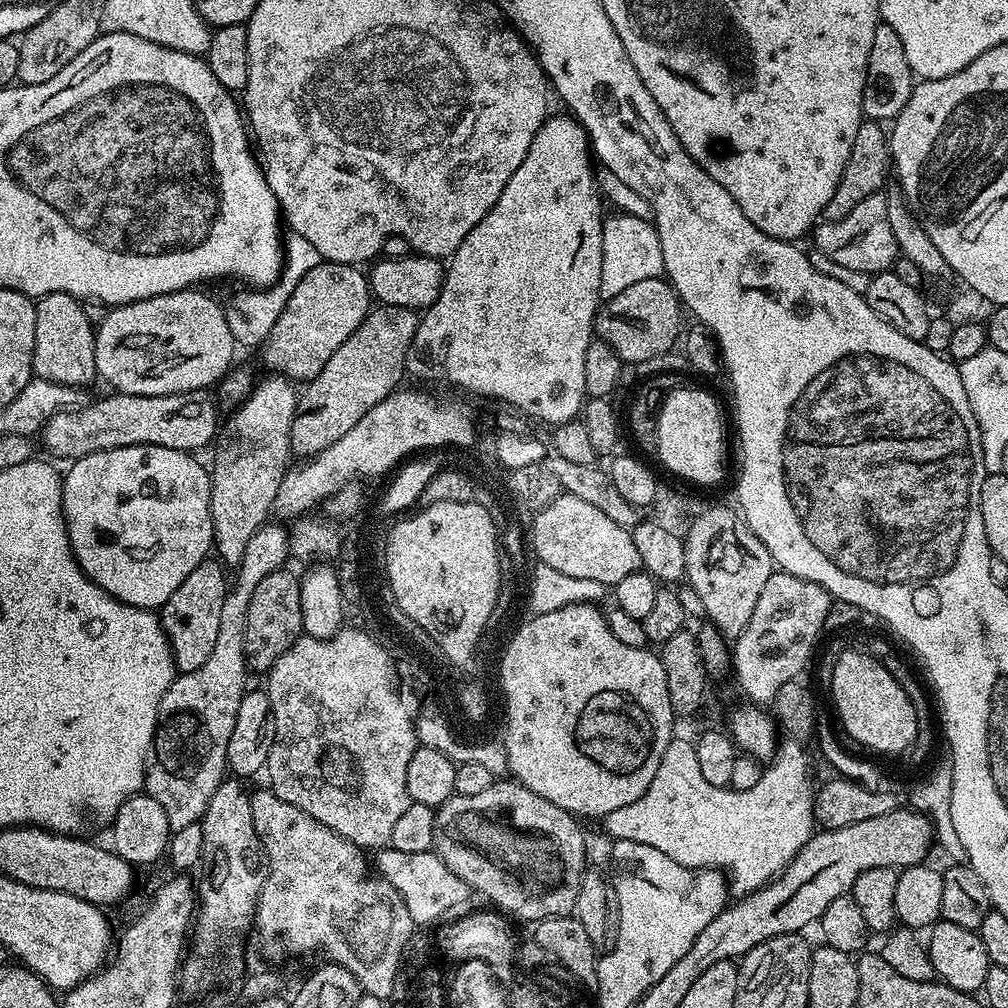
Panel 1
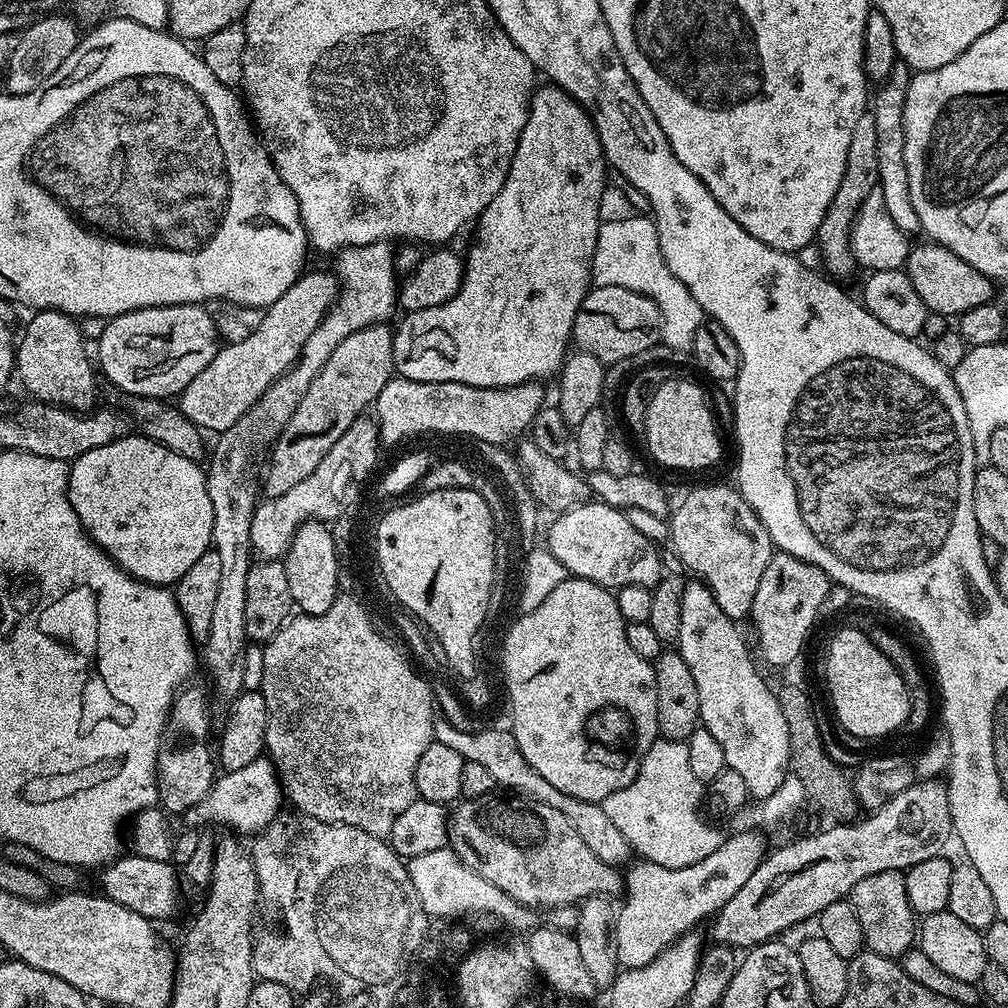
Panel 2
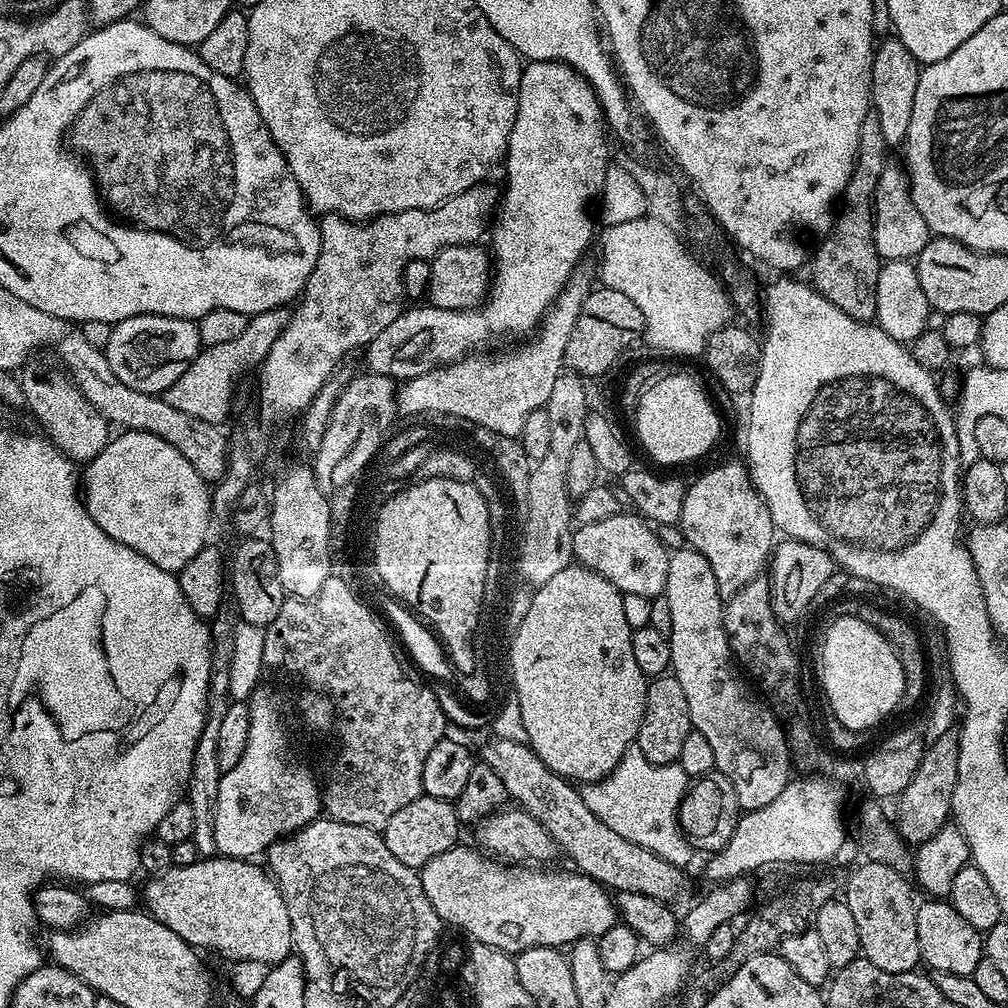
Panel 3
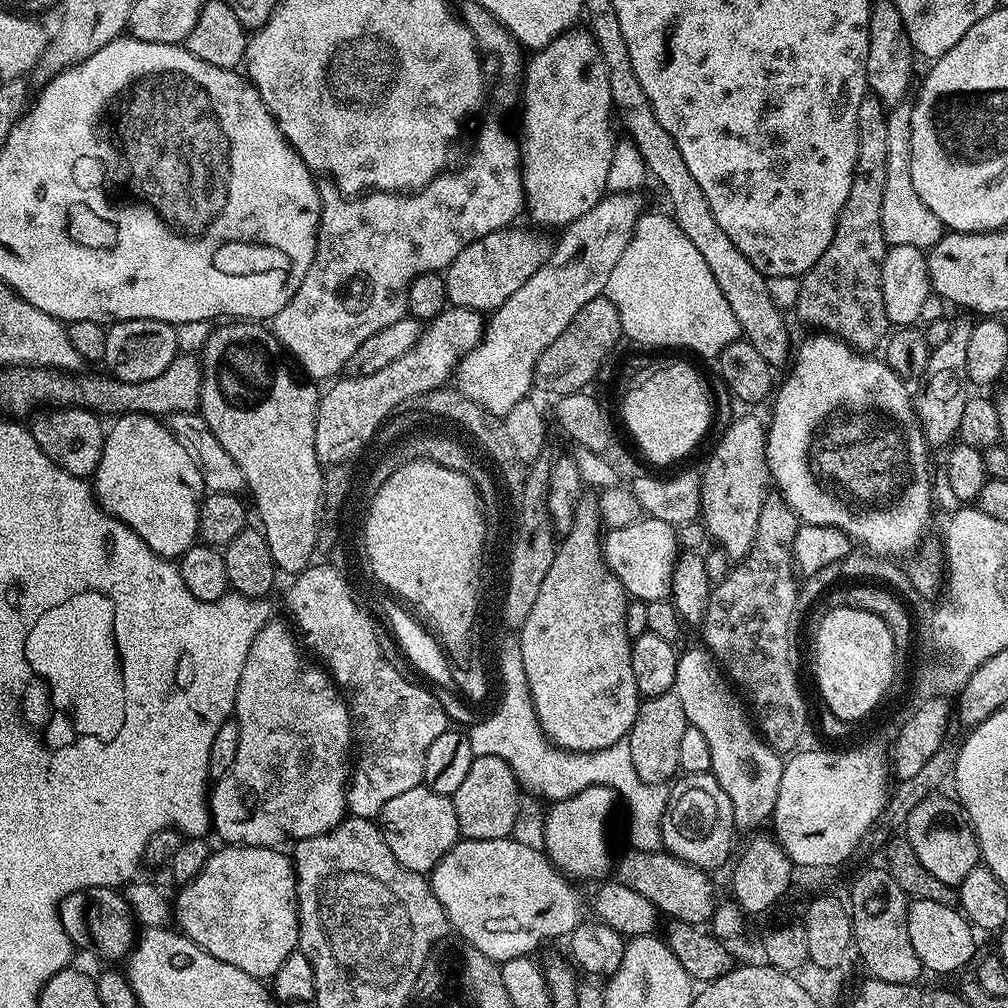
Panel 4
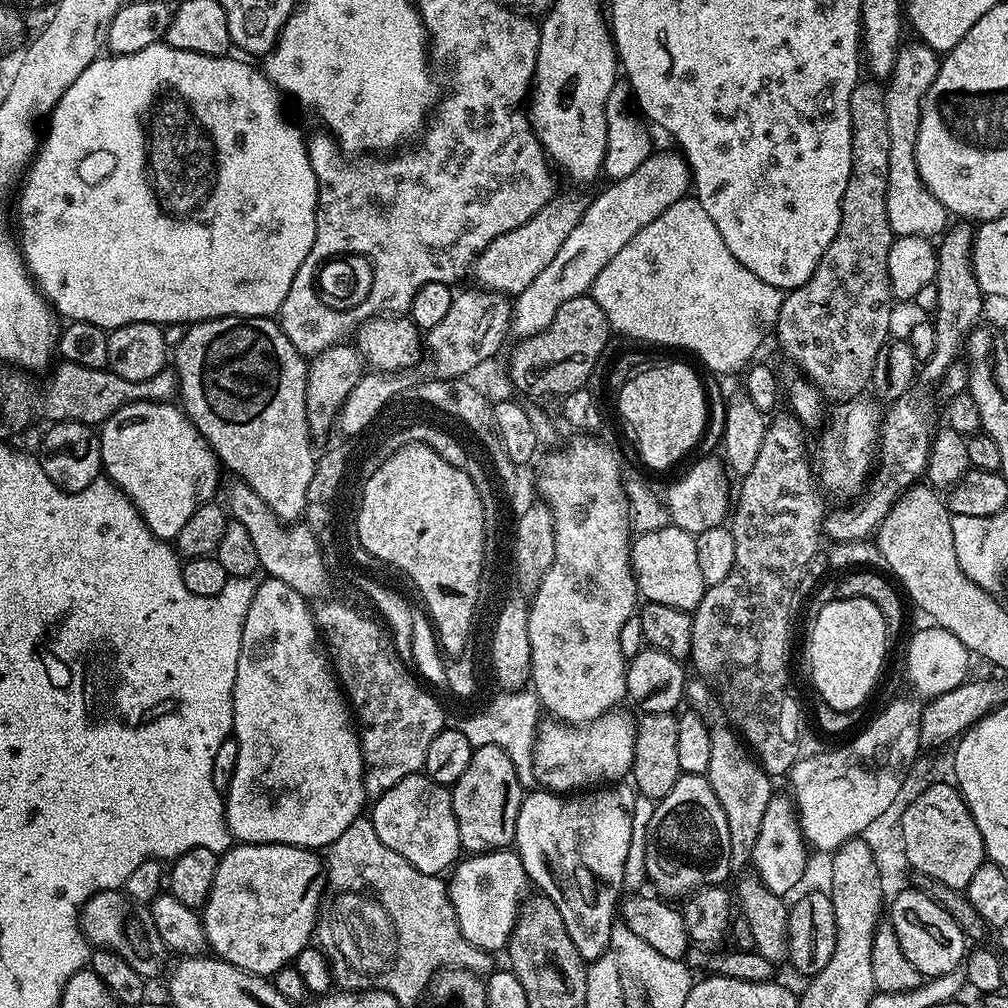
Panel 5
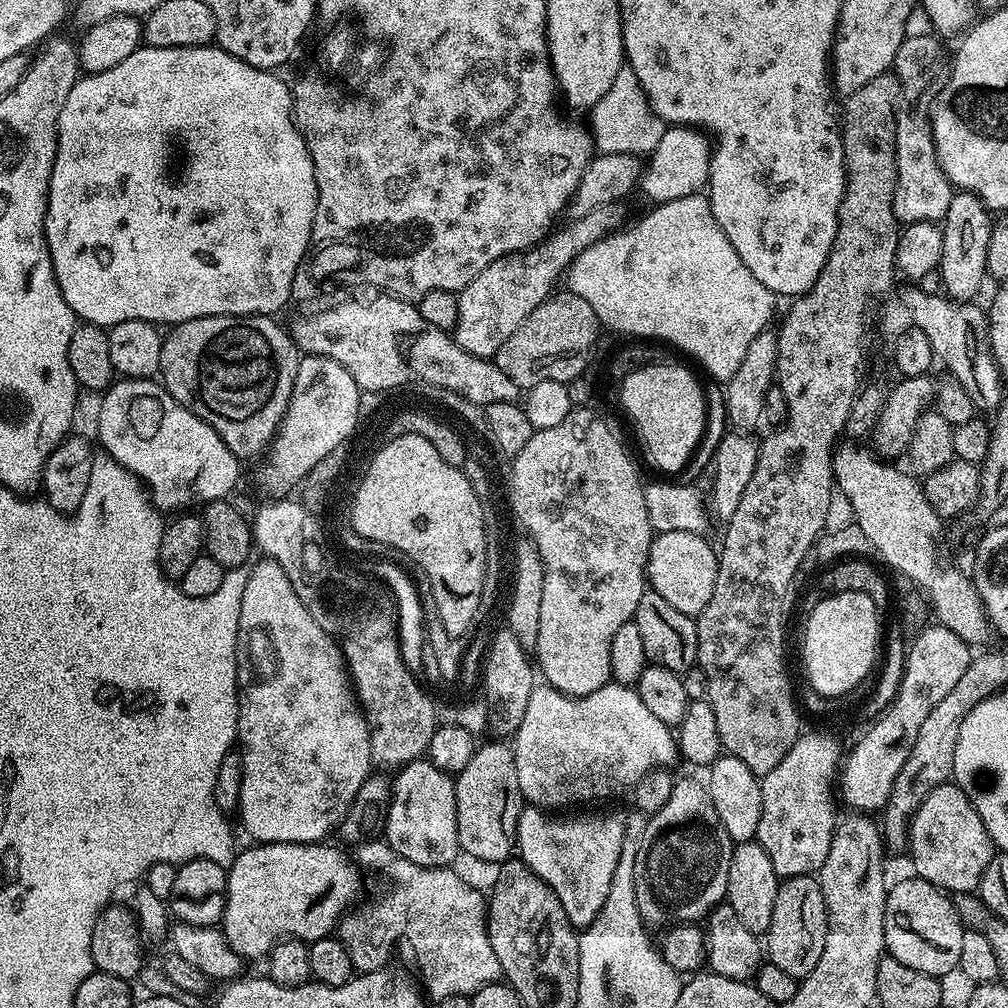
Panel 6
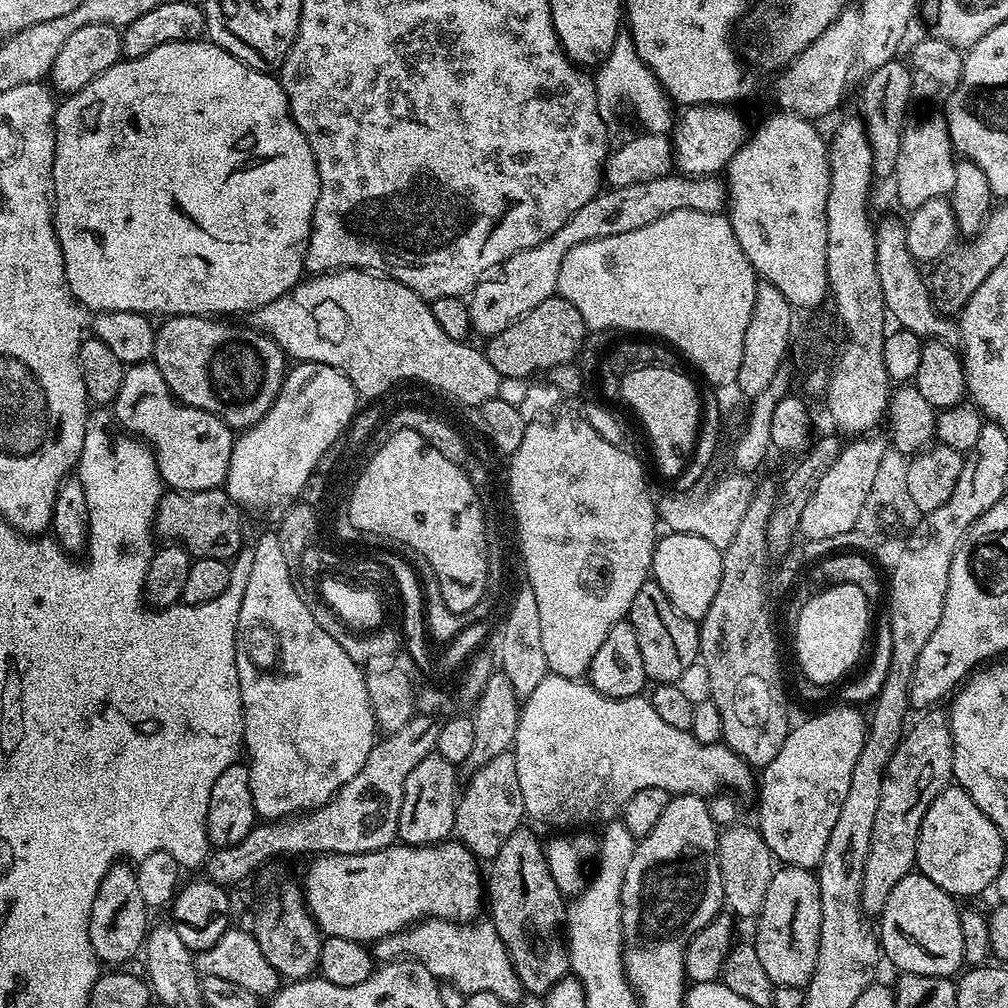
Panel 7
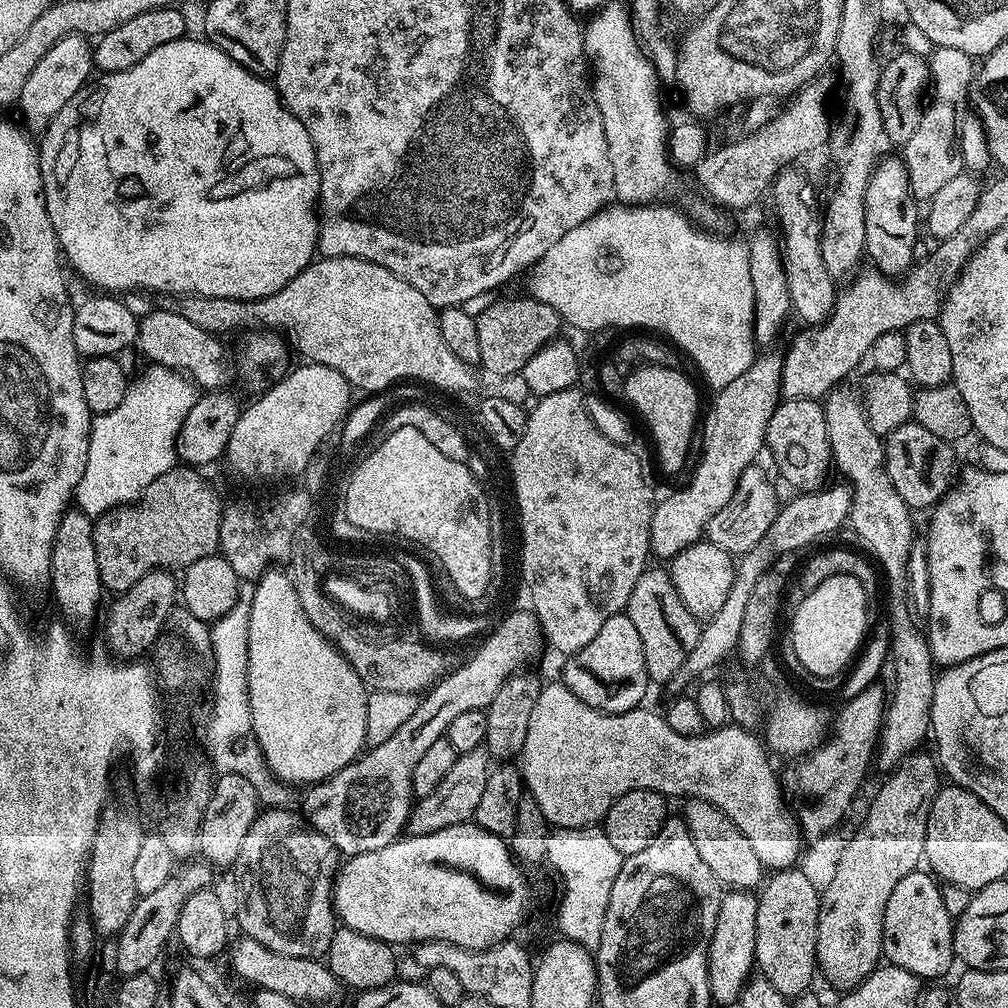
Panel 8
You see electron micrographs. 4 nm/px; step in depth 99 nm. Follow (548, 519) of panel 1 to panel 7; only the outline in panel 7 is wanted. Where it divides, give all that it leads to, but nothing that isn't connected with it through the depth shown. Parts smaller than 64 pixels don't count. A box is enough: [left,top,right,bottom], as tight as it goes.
[651,532,723,622]

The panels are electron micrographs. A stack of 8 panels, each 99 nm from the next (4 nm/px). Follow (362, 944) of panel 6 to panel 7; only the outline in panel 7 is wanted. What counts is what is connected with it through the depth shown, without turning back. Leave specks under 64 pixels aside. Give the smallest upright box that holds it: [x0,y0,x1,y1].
[374,918,525,1005]

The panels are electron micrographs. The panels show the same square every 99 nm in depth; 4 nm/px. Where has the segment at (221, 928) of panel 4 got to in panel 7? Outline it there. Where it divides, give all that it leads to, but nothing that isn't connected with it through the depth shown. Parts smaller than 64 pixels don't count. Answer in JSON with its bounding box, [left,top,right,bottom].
[302,838,482,942]

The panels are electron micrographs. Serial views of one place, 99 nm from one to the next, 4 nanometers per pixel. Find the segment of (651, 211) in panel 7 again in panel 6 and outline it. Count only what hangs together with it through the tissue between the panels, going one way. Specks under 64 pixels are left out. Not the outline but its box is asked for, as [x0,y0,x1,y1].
[454,203,625,360]

